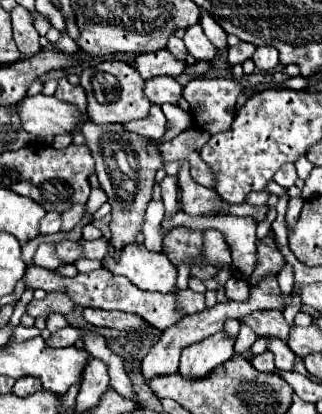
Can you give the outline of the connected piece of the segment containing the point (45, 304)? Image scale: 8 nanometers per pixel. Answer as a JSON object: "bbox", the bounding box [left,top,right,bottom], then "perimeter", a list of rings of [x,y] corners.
{"bbox":[27,293,75,317],"perimeter":[[[47,293],[45,299],[37,301],[33,299],[27,305],[27,313],[31,317],[39,317],[39,315],[49,315],[49,313],[61,313],[61,315],[69,315],[75,309],[75,303],[69,299],[69,295],[65,293]]]}

